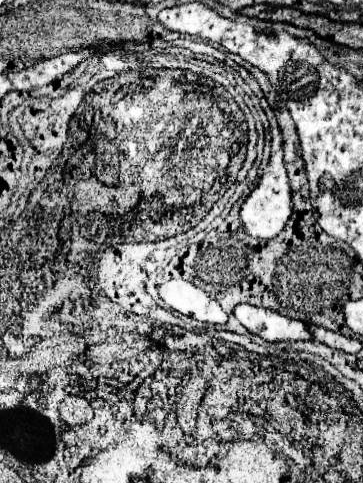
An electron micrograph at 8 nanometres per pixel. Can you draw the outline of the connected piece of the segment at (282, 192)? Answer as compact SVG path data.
M236 67L238 74L249 85L251 90L256 93L256 97L260 99L260 104L268 121L270 121L270 135L272 135L272 147L270 147L270 161L258 181L258 185L252 189L252 193L246 197L246 201L242 203L240 207L240 221L242 221L242 229L246 235L254 237L254 239L272 239L276 237L278 233L282 233L286 221L290 219L290 213L292 213L292 199L290 199L290 189L288 189L288 175L284 171L284 163L282 163L282 135L280 135L280 127L276 123L276 117L274 117L274 111L270 109L270 105L262 95L262 90L257 83L257 80L243 67Z

